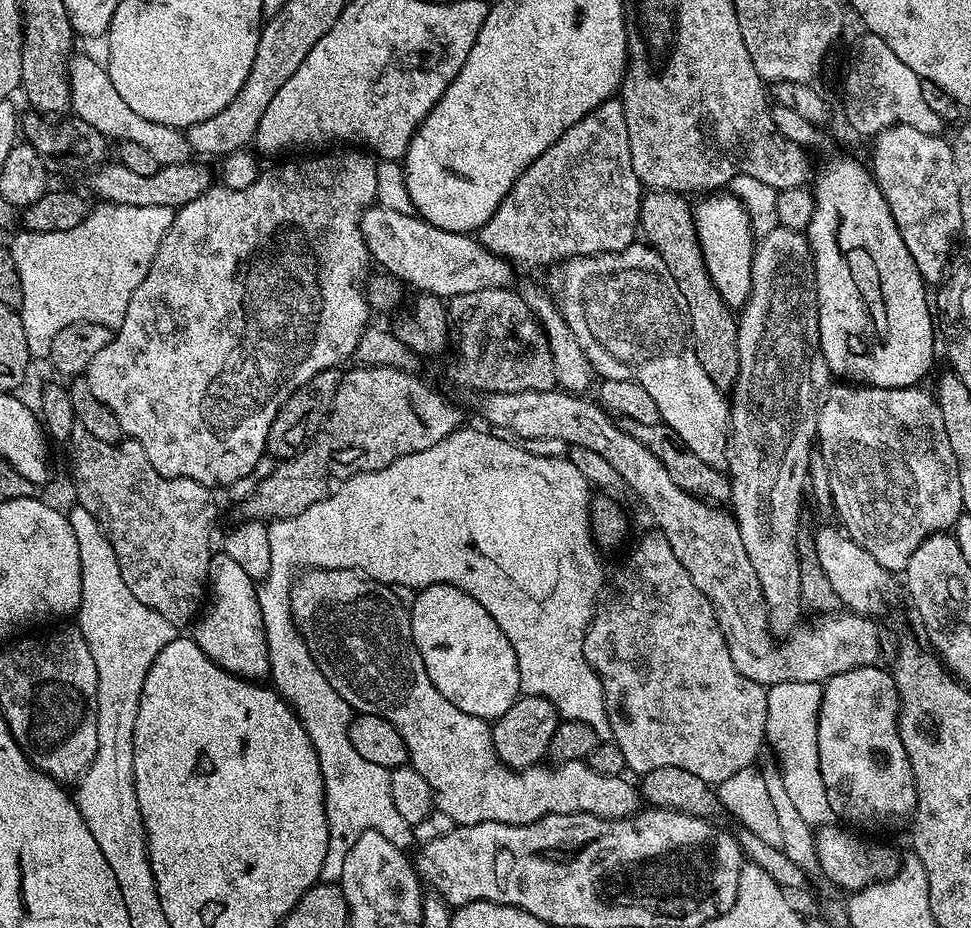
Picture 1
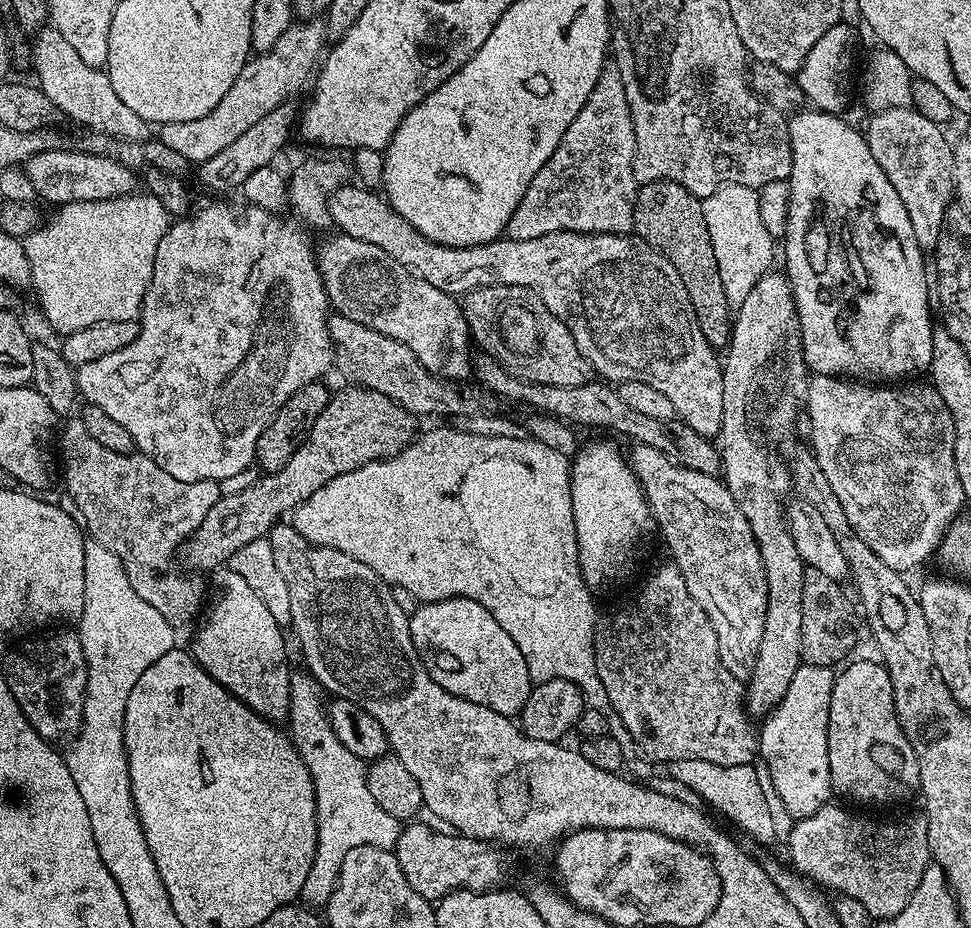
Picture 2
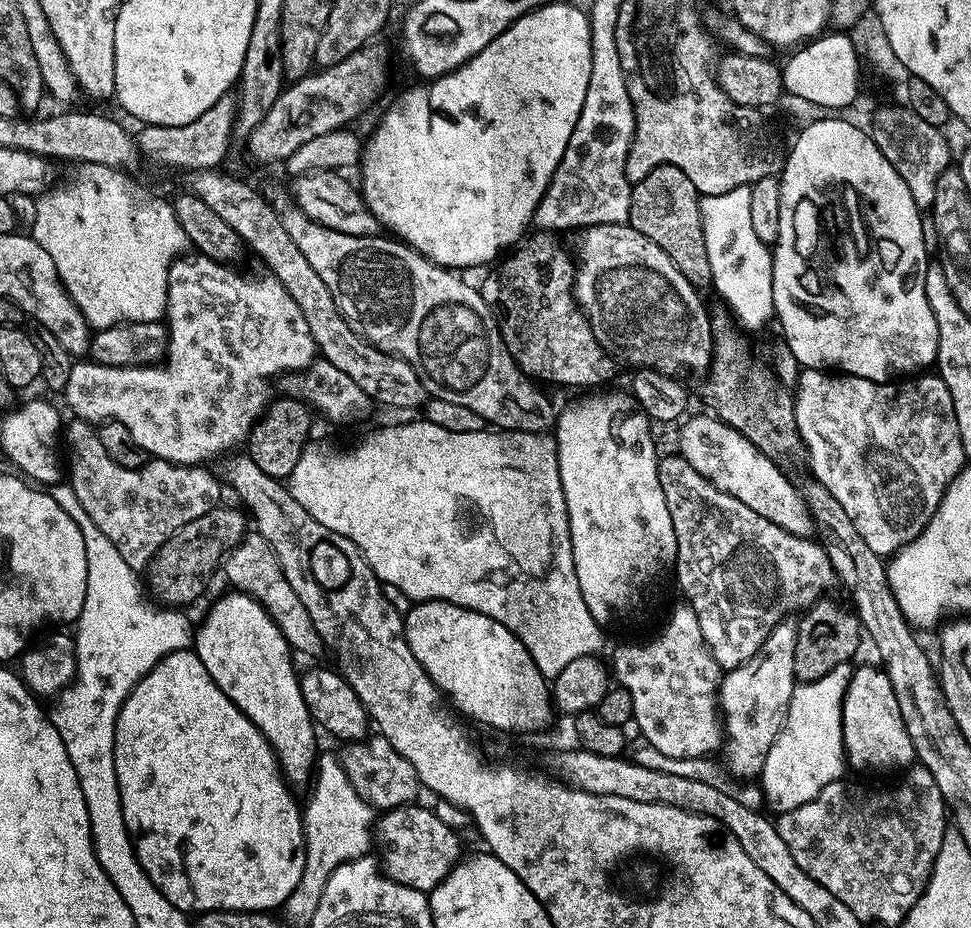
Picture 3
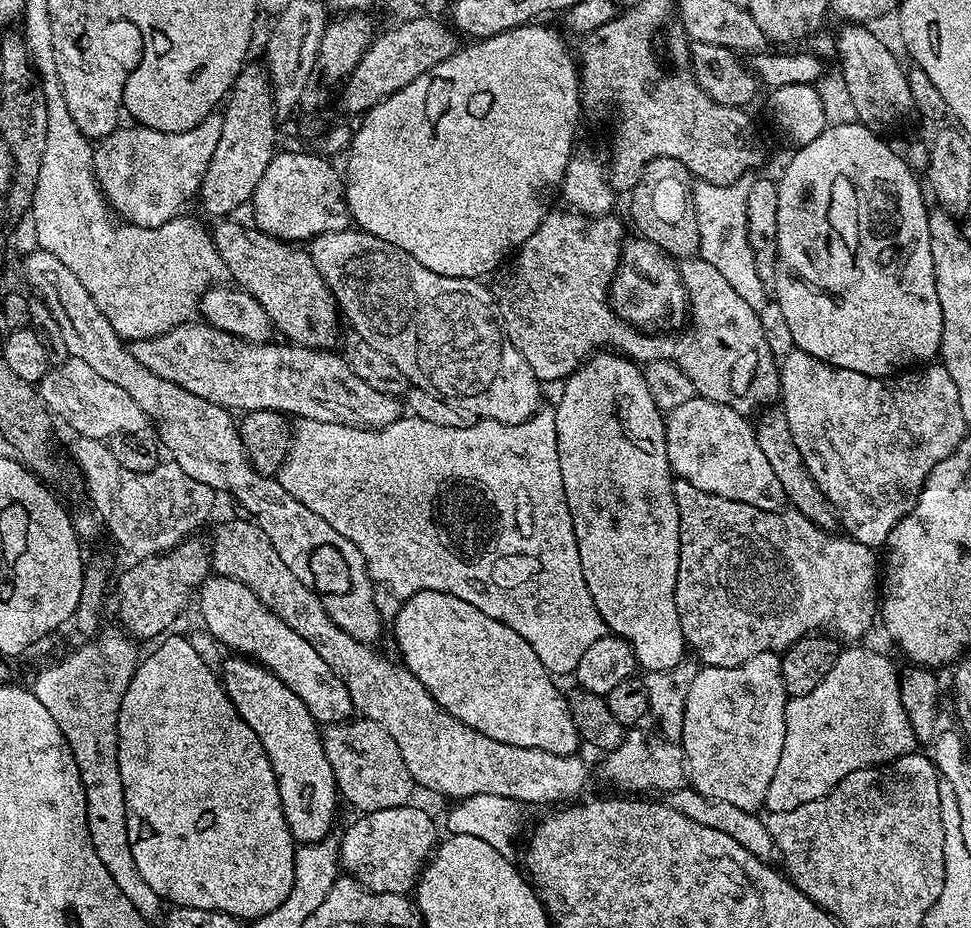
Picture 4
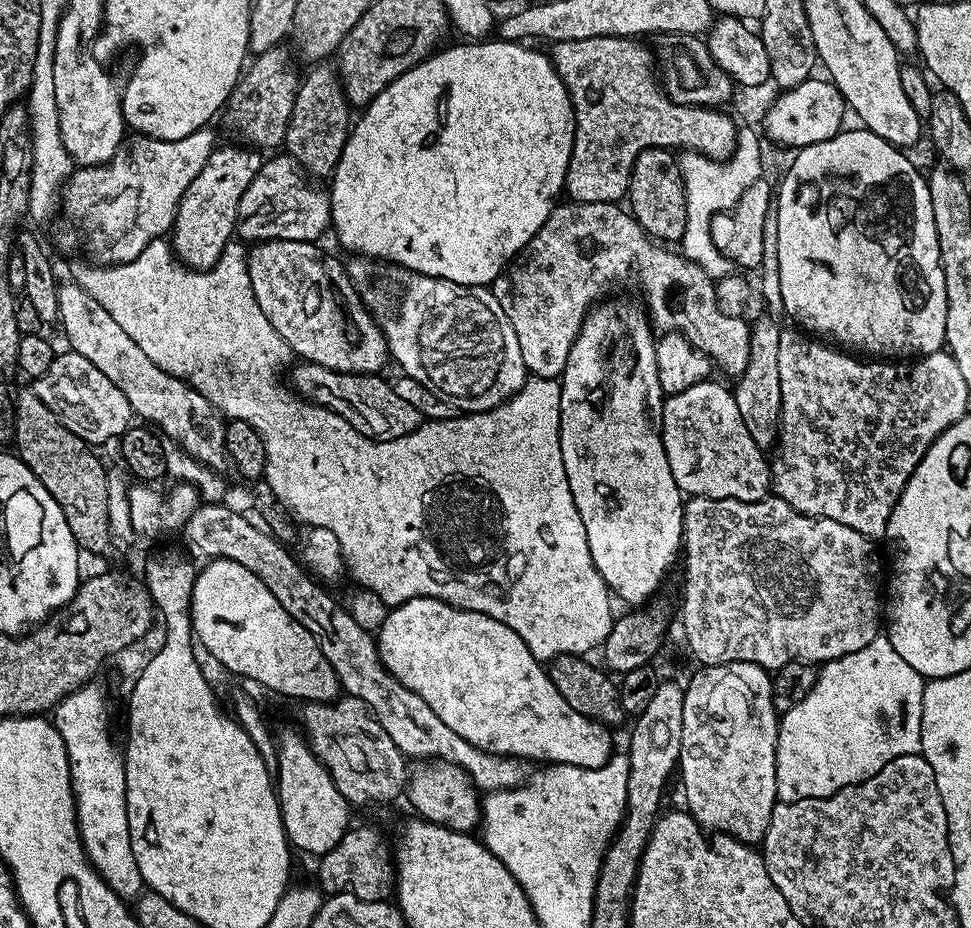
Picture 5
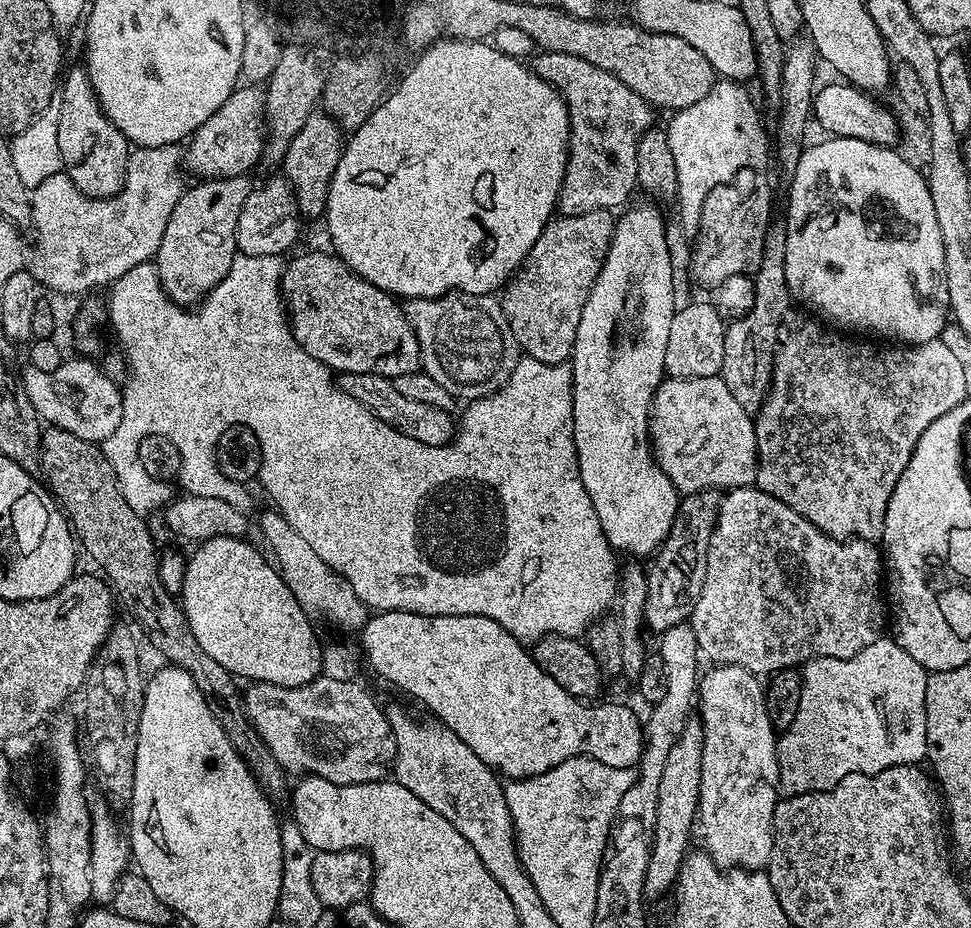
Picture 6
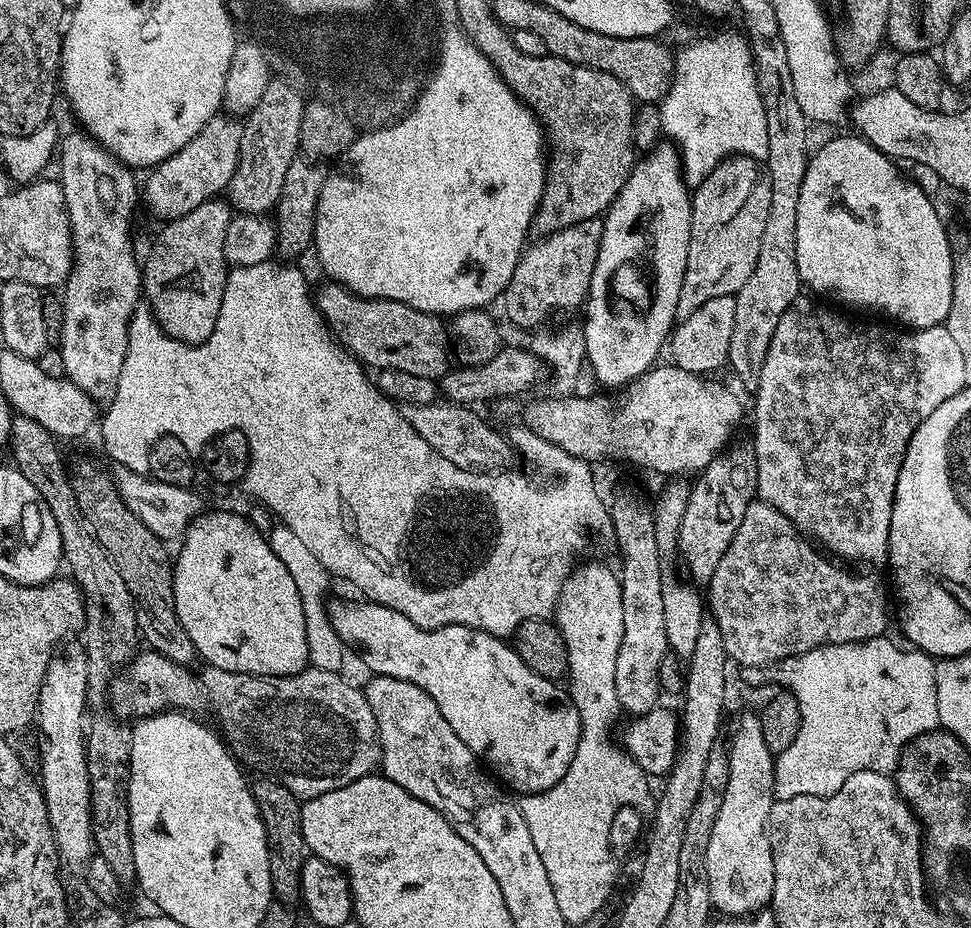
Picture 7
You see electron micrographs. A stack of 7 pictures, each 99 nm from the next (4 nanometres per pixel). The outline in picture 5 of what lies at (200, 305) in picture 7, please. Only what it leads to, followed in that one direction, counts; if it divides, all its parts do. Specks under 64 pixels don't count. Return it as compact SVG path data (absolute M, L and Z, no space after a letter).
M228 144L225 148L213 147L206 166L198 170L198 178L194 178L194 182L186 186L186 194L182 194L182 202L172 224L170 243L178 259L189 268L213 268L218 262L222 250L236 232L238 202L242 202L246 186L254 182L260 169L261 153L251 147L236 144Z

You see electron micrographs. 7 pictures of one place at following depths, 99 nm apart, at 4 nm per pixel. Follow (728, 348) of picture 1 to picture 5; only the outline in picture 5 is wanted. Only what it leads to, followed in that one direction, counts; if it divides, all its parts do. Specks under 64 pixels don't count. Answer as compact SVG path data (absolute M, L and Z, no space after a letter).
M647 148L638 154L628 183L627 207L656 242L678 242L686 230L686 190L679 159L667 148Z

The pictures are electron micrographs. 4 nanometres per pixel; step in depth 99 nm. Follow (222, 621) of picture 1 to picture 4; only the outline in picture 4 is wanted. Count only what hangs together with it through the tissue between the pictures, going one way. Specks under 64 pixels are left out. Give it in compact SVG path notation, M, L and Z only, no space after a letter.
M239 654L229 655L224 664L222 683L224 693L238 710L238 714L258 734L258 742L262 742L262 750L266 750L266 758L270 758L270 766L274 770L274 778L278 782L278 794L282 798L282 814L292 831L292 838L297 845L316 844L319 840L329 839L332 819L336 816L336 779L330 762L324 757L324 741L321 729L312 719L310 710L306 710L302 698L286 686L268 668L261 668L255 660L247 659Z

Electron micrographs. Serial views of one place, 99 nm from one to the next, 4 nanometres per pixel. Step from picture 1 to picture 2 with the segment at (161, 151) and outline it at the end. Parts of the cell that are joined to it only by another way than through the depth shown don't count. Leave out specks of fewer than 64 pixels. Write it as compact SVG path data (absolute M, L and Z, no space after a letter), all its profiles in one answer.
M45 26L31 37L31 64L33 70L36 71L35 83L46 94L46 98L50 98L50 102L54 102L54 106L59 110L61 117L67 118L69 116L74 123L81 124L81 129L89 132L101 132L114 137L116 140L149 139L150 125L148 121L138 118L138 114L134 114L134 110L130 110L130 106L126 106L126 102L122 102L122 98L118 98L118 94L114 94L114 86L110 86L107 71L94 66L86 66L86 62L82 62L82 57L78 55L78 50L74 50L74 46L70 46L70 42L66 42L66 38L62 38L62 34L58 34L56 28Z

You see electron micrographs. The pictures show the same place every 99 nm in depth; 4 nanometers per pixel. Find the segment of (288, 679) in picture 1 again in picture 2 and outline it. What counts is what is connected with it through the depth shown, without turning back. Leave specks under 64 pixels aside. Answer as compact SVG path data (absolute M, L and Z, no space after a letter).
M307 671L292 672L286 728L302 762L306 762L306 770L310 770L316 803L314 866L310 866L306 882L302 882L299 899L308 906L324 906L327 905L333 886L338 882L346 854L350 854L350 850L357 846L395 849L402 824L394 818L394 814L386 814L386 810L378 806L374 794L370 794L365 761L350 754L350 750L338 742L338 734L334 734L328 721L326 693Z

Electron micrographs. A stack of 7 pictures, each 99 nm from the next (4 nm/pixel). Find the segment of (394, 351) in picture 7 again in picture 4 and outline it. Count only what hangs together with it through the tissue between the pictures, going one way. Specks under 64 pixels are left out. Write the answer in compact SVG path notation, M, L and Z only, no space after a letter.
M232 218L221 219L217 223L220 225L210 232L227 275L232 275L237 280L233 281L252 295L262 310L266 310L269 325L275 331L277 328L285 341L301 344L304 348L335 349L341 339L342 316L328 283L312 260L311 251L304 249L303 252L300 249L303 247L295 243L277 240L255 226L243 228L234 221Z

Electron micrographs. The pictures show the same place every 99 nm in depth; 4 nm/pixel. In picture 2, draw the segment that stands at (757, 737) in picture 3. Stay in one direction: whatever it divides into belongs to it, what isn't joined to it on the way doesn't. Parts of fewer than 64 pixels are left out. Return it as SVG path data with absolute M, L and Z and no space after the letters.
M769 270L757 282L754 290L750 290L746 302L742 302L735 309L732 339L728 341L726 355L722 360L722 426L718 437L718 448L723 459L722 479L734 502L738 502L742 514L746 514L750 522L750 530L760 547L762 566L766 570L768 583L762 642L758 646L754 670L746 681L748 714L753 718L764 718L786 694L790 678L794 678L802 663L802 586L806 565L798 554L798 546L794 546L794 538L788 529L786 500L783 498L792 488L792 472L788 468L786 456L780 452L788 454L793 451L792 435L796 432L796 419L799 416L801 419L802 405L808 398L810 369L804 361L794 294L783 271Z

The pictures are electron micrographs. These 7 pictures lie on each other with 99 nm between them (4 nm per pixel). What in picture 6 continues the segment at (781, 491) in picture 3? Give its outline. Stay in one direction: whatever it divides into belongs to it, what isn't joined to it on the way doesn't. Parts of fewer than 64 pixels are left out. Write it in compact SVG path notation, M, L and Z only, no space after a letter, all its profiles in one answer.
M719 376L710 378L665 378L652 399L650 443L658 466L681 494L709 490L746 488L756 482L756 426L753 417L738 406Z

